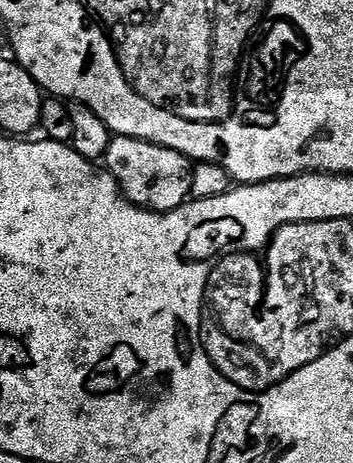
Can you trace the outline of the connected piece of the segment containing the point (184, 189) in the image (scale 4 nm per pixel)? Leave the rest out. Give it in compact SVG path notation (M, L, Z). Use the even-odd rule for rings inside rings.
M114 136L109 142L107 151L103 158L104 168L108 169L110 175L119 183L122 193L140 209L150 209L153 213L169 213L172 209L178 209L190 200L193 188L193 165L188 157L183 156L179 151L171 151L162 145L156 145L150 141L140 141L134 137Z

